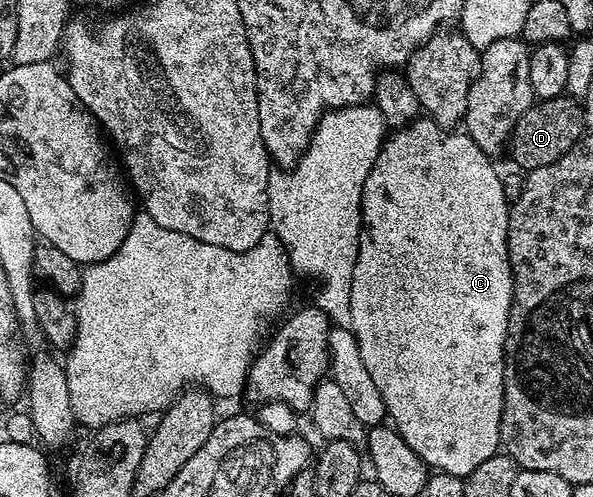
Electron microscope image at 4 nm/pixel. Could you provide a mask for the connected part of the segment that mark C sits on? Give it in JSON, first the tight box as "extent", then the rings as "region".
{"extent":[349,119,513,478],"region":[[[418,119],[412,121],[409,125],[402,125],[396,131],[390,132],[385,138],[385,145],[379,151],[375,167],[371,171],[371,175],[367,175],[367,183],[363,187],[363,199],[361,200],[361,242],[359,243],[359,251],[357,252],[357,262],[353,268],[353,282],[351,283],[351,307],[349,308],[349,321],[353,330],[353,336],[357,339],[359,347],[359,355],[363,359],[363,363],[369,371],[371,377],[375,379],[375,385],[379,387],[379,391],[383,395],[385,407],[388,416],[393,417],[393,421],[397,424],[395,428],[396,434],[400,440],[405,441],[407,447],[411,447],[411,451],[415,455],[422,458],[425,464],[436,470],[438,474],[447,476],[455,476],[466,478],[471,475],[471,471],[475,471],[475,467],[479,467],[479,463],[487,463],[487,459],[491,459],[499,451],[501,445],[501,412],[505,406],[505,340],[509,334],[509,312],[513,306],[513,272],[509,266],[509,244],[507,243],[507,235],[509,234],[509,211],[511,208],[510,198],[505,198],[505,185],[501,182],[501,177],[497,174],[494,158],[487,156],[480,147],[475,143],[475,139],[471,139],[468,133],[464,131],[446,131],[442,126],[438,125],[432,119]]]}

